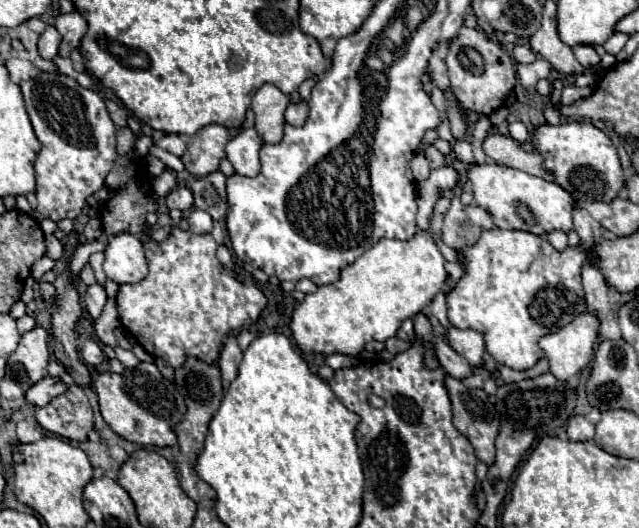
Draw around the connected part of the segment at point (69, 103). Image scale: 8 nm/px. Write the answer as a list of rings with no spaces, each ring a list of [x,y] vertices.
[[[40,73],[38,77],[34,77],[30,81],[22,81],[20,89],[22,89],[24,101],[26,101],[26,111],[32,121],[34,133],[36,133],[38,141],[42,143],[42,149],[34,163],[36,211],[42,217],[52,219],[54,223],[58,223],[62,219],[76,219],[84,209],[86,199],[104,187],[106,175],[114,167],[114,161],[118,157],[116,125],[112,123],[112,119],[106,111],[104,99],[96,91],[80,87],[78,81],[72,77],[66,77],[60,73]]]

